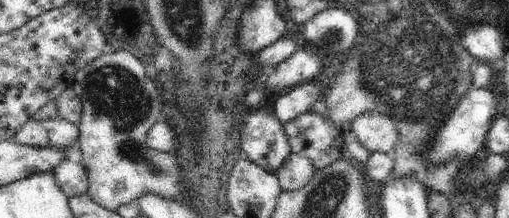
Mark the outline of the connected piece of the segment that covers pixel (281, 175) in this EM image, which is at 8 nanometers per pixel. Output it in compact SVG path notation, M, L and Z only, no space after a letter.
M291 153L275 174L283 191L294 191L303 188L316 172L314 164L307 157Z

